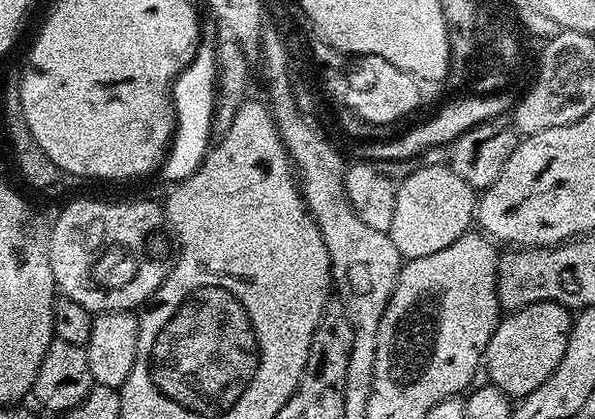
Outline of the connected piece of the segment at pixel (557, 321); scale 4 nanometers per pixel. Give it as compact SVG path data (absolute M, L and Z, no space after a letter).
M537 302L521 310L507 313L494 329L484 355L484 370L490 373L489 381L511 399L527 398L560 364L568 344L572 314L559 302Z

